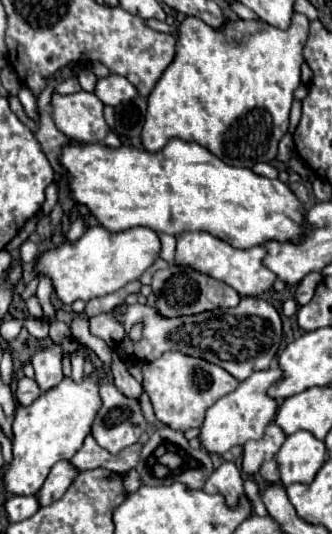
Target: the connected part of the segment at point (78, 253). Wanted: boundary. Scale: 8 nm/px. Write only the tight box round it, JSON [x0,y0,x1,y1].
[33,225,159,305]

